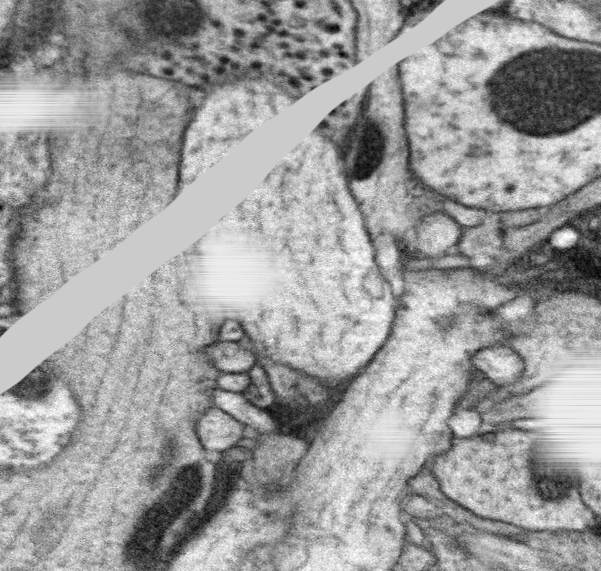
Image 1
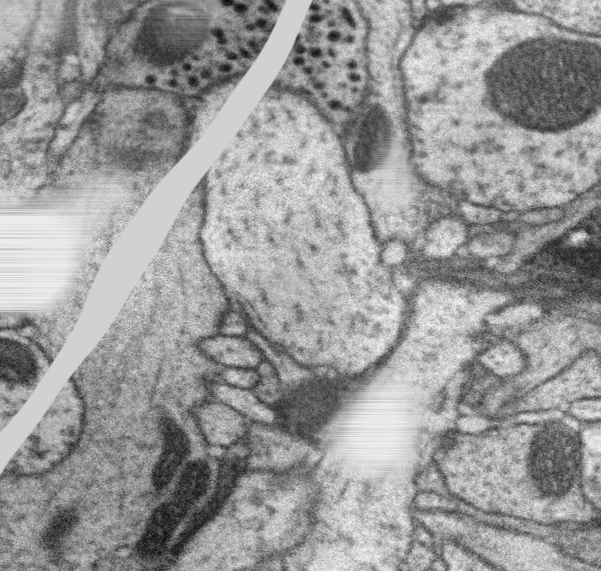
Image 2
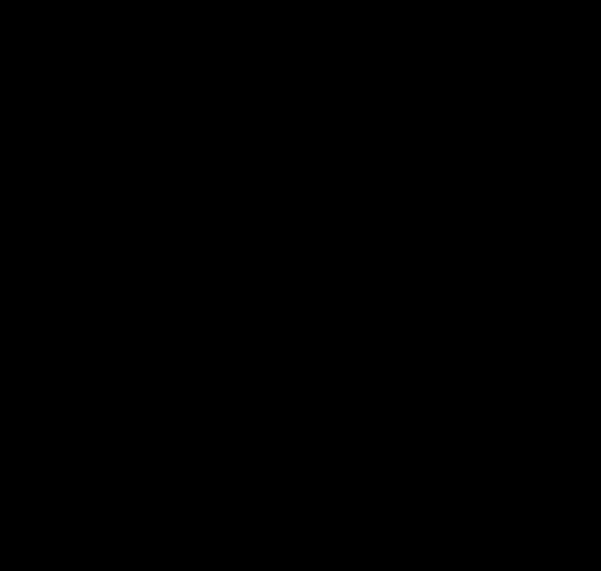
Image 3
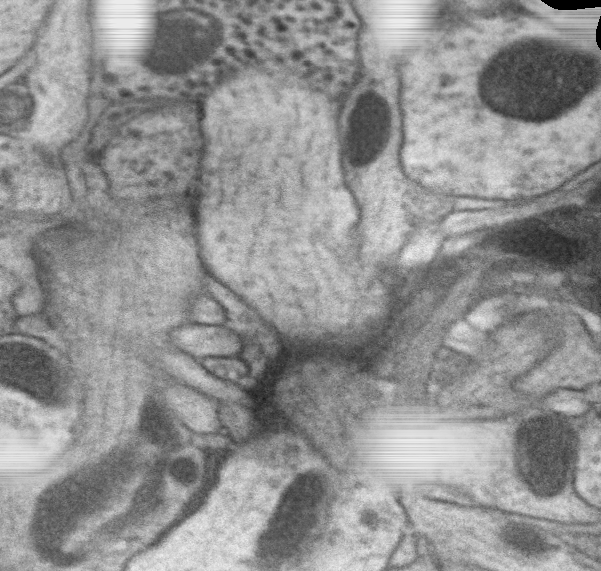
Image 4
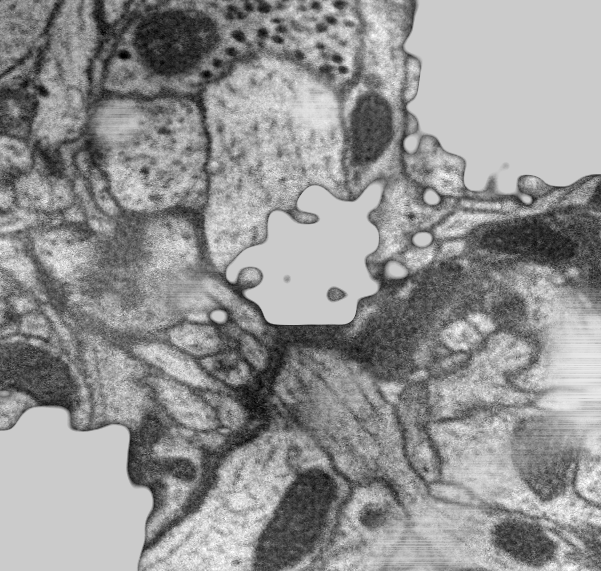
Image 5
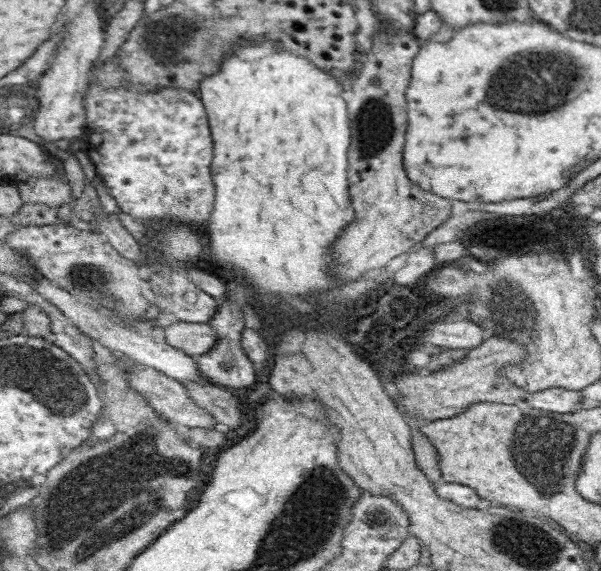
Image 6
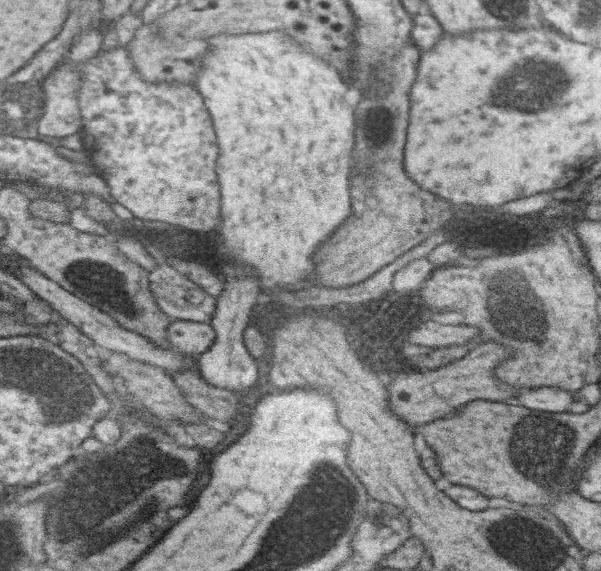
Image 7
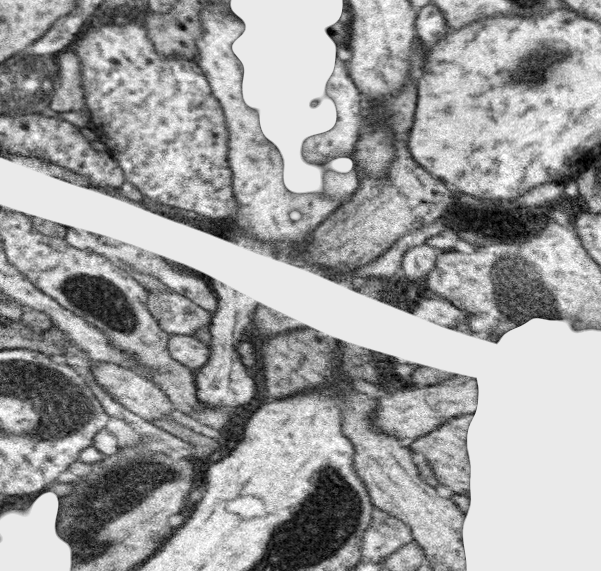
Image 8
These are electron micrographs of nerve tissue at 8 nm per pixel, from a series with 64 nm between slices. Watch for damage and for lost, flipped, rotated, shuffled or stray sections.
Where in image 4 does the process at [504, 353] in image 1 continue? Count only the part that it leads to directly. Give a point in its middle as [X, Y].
[466, 342]

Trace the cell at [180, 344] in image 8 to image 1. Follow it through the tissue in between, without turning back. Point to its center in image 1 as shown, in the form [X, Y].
[231, 358]

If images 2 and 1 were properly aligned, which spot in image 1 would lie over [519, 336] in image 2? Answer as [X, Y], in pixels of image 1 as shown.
[511, 339]

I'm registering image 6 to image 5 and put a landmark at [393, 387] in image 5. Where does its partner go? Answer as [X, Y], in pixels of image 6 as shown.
[393, 387]

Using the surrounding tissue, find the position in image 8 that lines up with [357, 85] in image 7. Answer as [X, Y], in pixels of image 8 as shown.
[360, 77]

